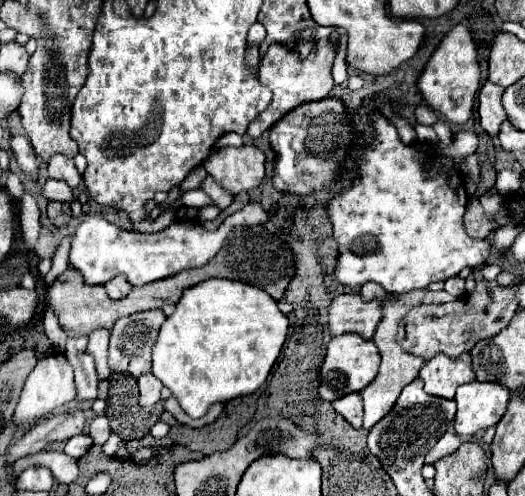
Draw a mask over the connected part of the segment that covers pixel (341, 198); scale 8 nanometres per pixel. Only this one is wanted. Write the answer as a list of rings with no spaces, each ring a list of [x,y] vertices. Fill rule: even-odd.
[[[373,116],[375,138],[361,154],[359,178],[337,192],[329,200],[329,216],[333,222],[333,236],[339,248],[333,278],[345,288],[357,288],[365,282],[377,282],[385,292],[401,294],[417,288],[427,288],[433,282],[457,276],[465,266],[483,266],[491,254],[489,240],[469,238],[463,230],[463,212],[467,206],[465,182],[459,174],[451,176],[425,176],[423,164],[431,156],[433,148],[423,144],[407,146],[399,140],[395,126],[383,118]]]

